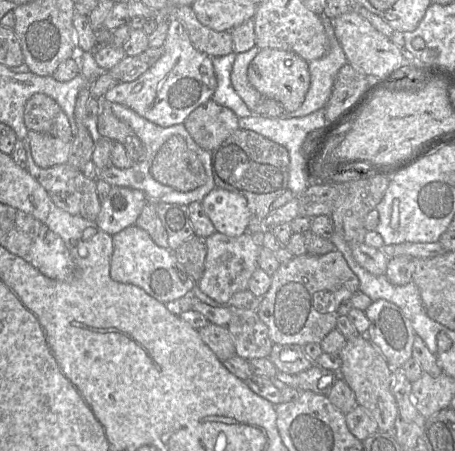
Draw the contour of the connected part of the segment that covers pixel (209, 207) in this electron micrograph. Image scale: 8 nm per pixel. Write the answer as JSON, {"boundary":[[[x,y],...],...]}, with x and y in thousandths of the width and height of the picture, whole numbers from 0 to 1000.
{"boundary":[[[473,417],[446,439],[442,452],[477,514],[499,523],[545,514],[549,468],[536,435]]]}

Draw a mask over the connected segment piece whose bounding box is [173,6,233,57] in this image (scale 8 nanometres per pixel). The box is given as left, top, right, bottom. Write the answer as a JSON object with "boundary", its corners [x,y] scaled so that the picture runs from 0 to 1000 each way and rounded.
{"boundary":[[[420,13],[380,20],[380,40],[409,67],[422,100],[462,126],[512,118],[512,89],[505,69],[473,69],[448,58],[431,38]]]}

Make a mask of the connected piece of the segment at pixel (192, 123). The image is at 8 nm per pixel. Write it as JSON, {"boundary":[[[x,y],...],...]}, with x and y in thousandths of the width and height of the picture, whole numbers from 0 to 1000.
{"boundary":[[[468,220],[426,242],[402,275],[426,315],[455,335],[470,333],[527,286],[525,259]]]}

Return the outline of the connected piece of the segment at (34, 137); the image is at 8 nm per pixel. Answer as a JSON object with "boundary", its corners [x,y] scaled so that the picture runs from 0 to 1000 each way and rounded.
{"boundary":[[[62,288],[55,313],[66,324],[75,359],[90,373],[149,359],[158,313],[68,288]]]}

